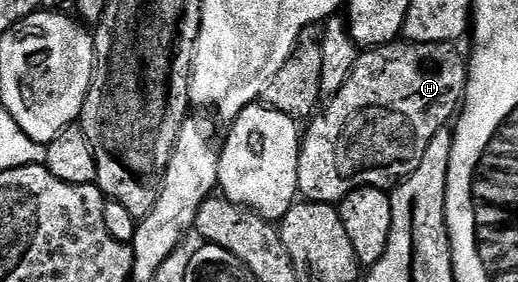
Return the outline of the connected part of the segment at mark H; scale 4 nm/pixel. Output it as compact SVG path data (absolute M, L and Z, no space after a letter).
M395 41L359 54L348 81L344 81L341 89L329 96L327 103L330 104L327 107L325 104L309 120L310 128L307 131L305 128L301 136L302 151L298 155L301 198L312 203L338 205L357 187L386 189L395 181L407 179L420 161L424 161L424 149L428 149L432 137L436 137L436 133L440 133L440 129L455 118L463 102L468 63L456 48L449 43Z

